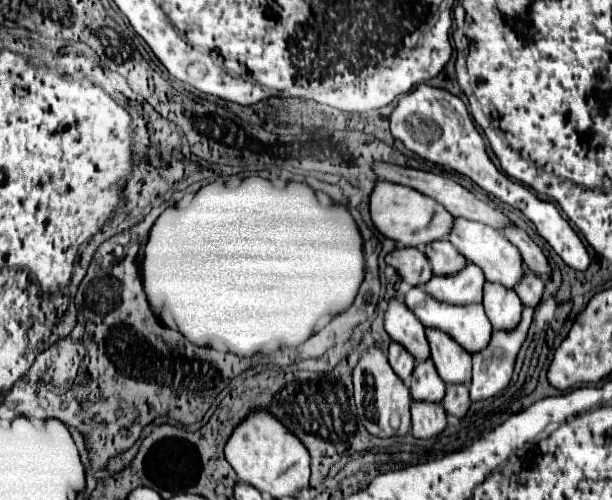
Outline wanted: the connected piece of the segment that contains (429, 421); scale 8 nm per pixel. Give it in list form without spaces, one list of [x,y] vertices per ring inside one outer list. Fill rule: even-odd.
[[[413,401],[411,403],[411,415],[413,415],[411,435],[417,439],[431,439],[447,427],[445,409],[437,403]]]

